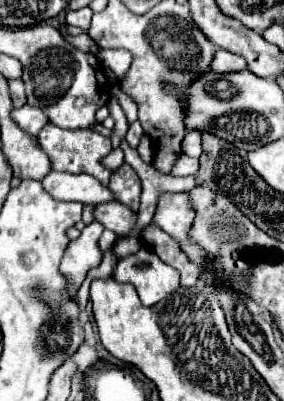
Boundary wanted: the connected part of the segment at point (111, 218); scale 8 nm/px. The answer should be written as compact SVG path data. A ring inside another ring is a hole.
M106 201L102 205L94 205L94 219L104 225L104 229L114 231L116 235L128 235L136 225L136 213L118 201Z

